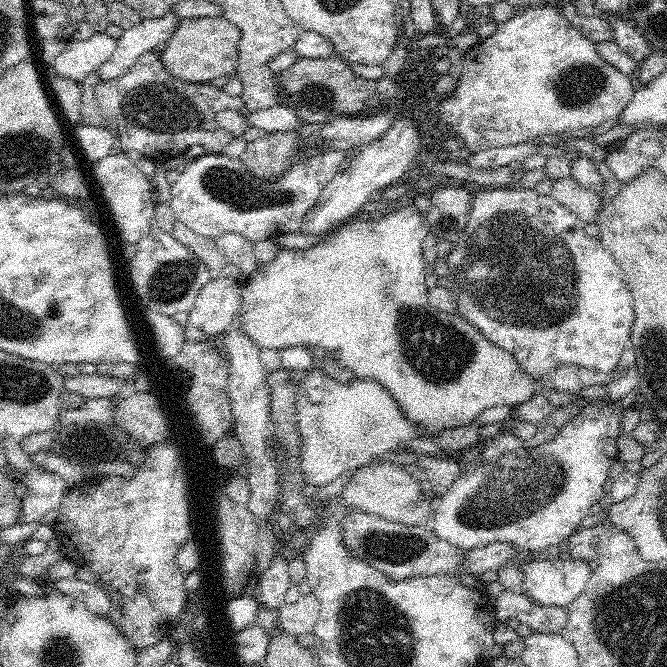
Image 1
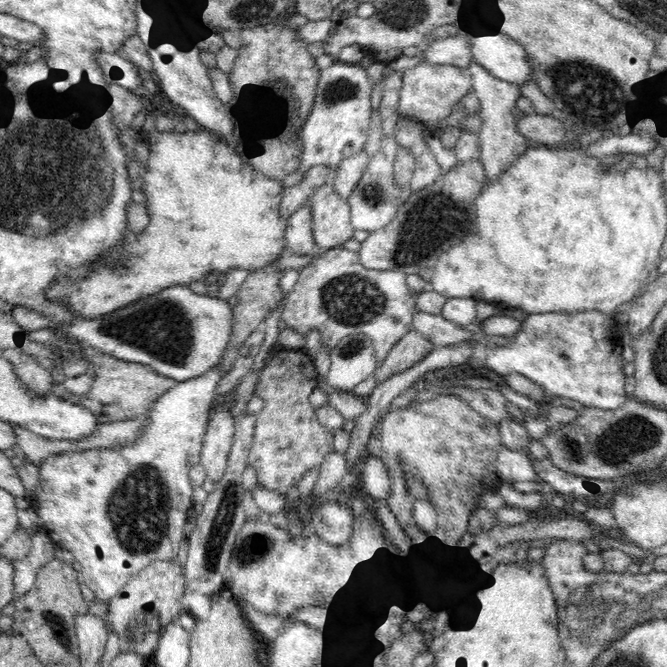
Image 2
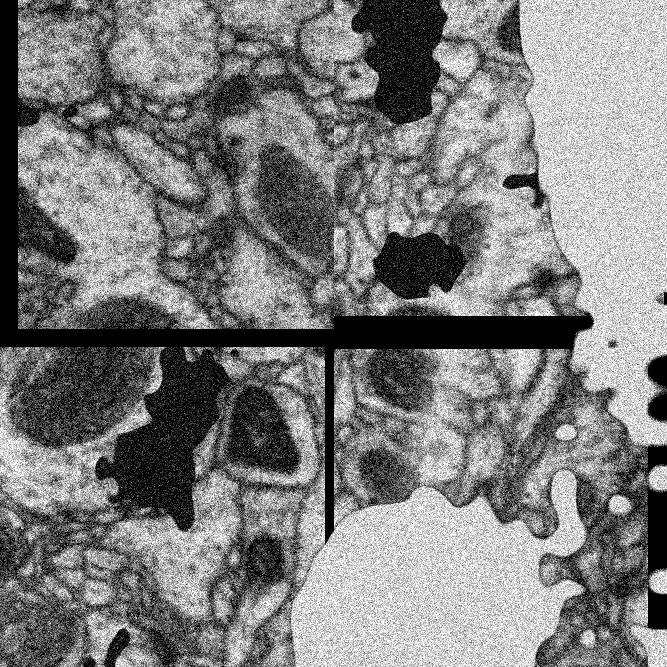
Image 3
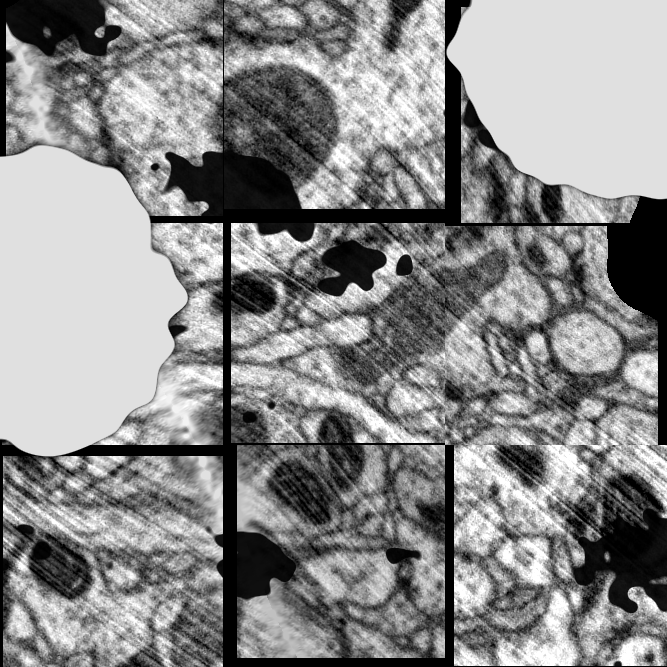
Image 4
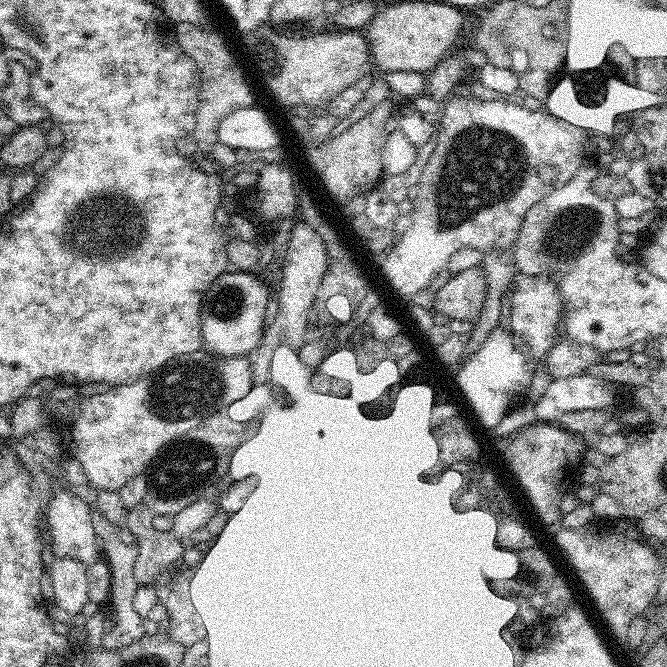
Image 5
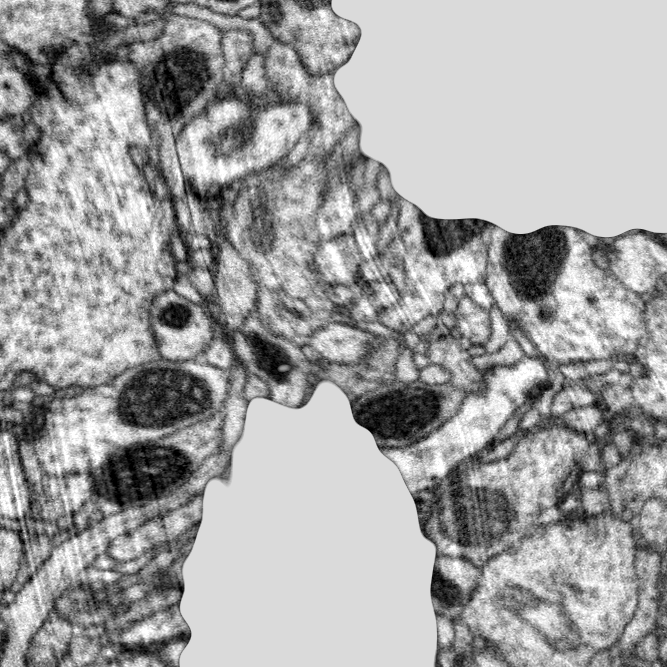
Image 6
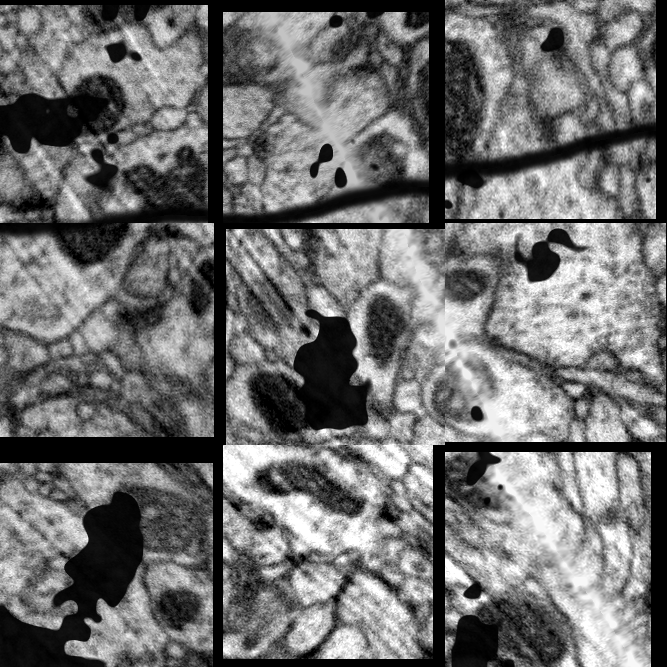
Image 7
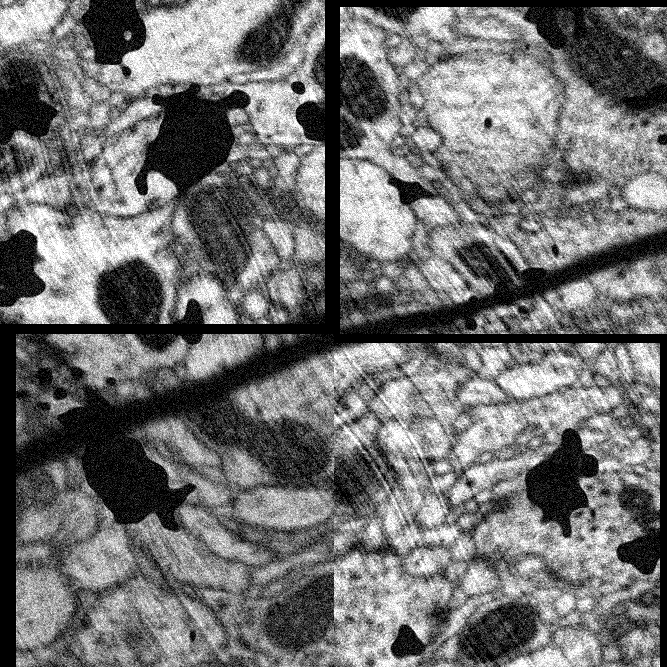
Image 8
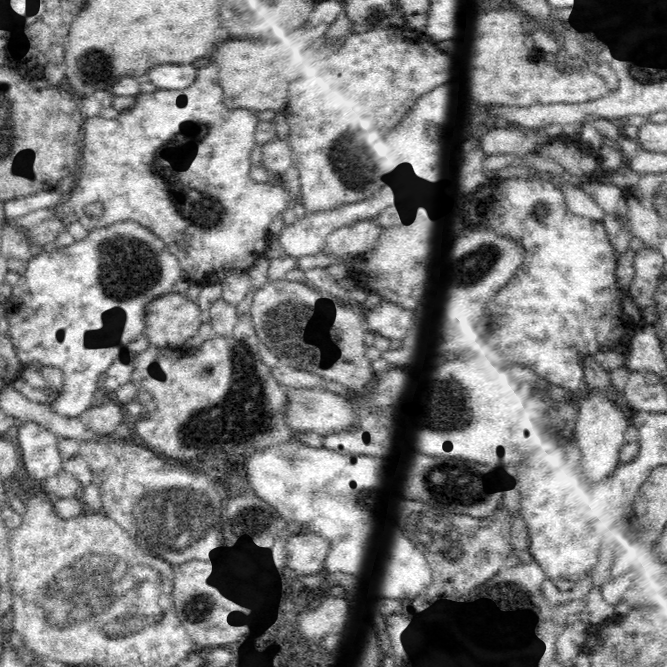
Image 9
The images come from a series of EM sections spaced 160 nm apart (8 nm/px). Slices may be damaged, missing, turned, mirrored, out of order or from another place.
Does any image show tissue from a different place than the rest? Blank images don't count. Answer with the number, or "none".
8

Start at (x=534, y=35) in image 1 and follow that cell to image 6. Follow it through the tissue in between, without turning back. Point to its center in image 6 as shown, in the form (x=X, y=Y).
(x=72, y=295)

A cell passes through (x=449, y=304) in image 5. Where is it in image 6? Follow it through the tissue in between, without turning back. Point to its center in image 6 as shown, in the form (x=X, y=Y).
(x=473, y=323)

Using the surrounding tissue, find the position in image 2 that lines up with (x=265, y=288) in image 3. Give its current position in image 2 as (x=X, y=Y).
(x=206, y=190)

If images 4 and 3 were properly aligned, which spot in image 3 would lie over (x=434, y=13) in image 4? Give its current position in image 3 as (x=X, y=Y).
(x=43, y=199)

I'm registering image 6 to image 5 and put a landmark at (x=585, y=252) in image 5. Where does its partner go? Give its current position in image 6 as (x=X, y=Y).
(x=553, y=261)

